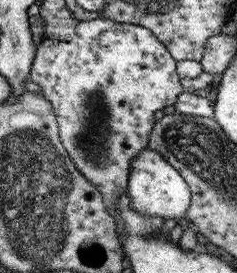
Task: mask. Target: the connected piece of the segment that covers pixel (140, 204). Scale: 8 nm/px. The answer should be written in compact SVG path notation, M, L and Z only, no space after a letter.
M149 147L144 148L133 160L127 194L137 213L155 215L162 219L180 219L188 212L192 202L192 191L181 172Z

